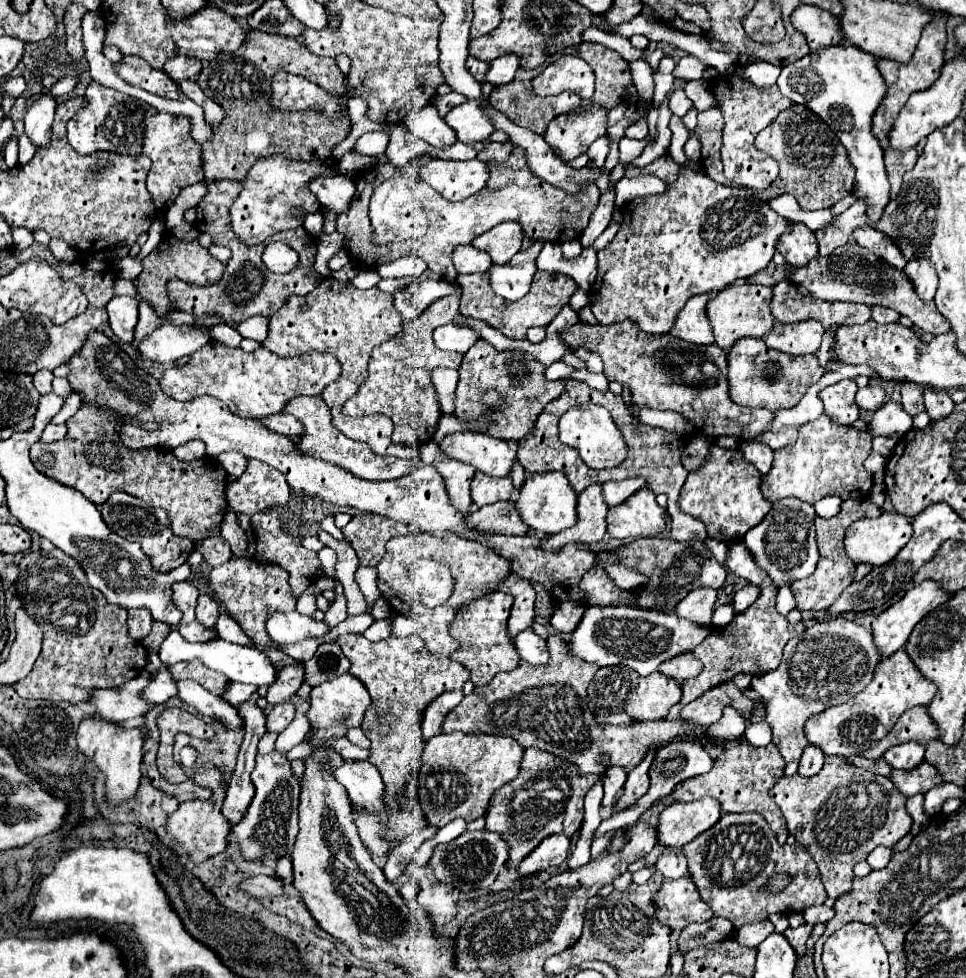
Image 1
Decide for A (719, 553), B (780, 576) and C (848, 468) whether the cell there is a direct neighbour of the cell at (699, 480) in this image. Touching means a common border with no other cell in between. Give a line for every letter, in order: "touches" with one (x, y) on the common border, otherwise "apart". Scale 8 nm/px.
A: touches (717, 539)
B: touches (758, 523)
C: touches (762, 493)

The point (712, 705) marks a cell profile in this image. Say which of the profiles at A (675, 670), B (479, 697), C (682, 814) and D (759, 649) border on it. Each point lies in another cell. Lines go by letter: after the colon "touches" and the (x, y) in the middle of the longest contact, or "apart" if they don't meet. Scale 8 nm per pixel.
A: apart
B: touches (691, 722)
C: apart
D: touches (701, 694)

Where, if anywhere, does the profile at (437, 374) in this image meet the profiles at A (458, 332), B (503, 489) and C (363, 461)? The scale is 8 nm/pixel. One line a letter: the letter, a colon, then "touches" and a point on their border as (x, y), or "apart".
A: apart
B: apart
C: apart

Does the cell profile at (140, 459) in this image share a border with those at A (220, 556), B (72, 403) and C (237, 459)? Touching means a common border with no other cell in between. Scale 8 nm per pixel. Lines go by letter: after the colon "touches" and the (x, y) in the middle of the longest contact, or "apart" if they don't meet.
A: touches (207, 537)
B: touches (74, 413)
C: touches (223, 468)

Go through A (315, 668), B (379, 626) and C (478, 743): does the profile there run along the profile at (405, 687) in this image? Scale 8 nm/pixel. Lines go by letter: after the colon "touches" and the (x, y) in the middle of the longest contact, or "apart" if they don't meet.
A: touches (344, 654)
B: touches (375, 641)
C: touches (420, 761)

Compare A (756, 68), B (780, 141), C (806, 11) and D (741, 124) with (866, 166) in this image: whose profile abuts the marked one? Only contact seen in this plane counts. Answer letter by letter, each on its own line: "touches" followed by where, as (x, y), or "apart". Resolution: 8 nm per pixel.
A: touches (778, 77)
B: touches (837, 137)
C: touches (825, 47)
D: touches (783, 95)

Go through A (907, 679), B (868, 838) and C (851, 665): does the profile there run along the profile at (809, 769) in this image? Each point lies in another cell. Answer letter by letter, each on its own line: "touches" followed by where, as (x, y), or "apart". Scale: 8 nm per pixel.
A: touches (817, 747)
B: touches (815, 774)
C: touches (802, 752)

